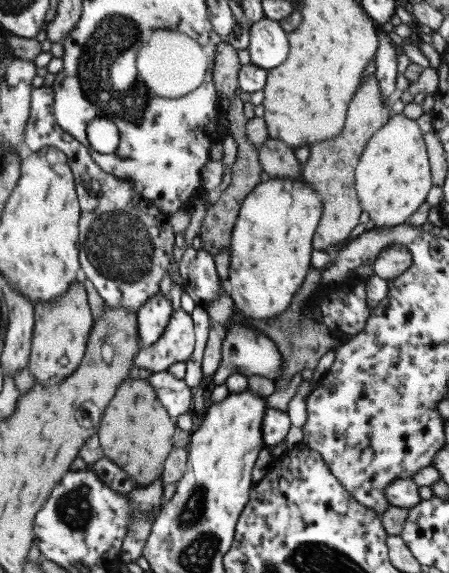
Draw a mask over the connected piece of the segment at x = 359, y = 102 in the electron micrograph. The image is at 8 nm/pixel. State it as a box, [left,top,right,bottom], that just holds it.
[301,75,391,251]

